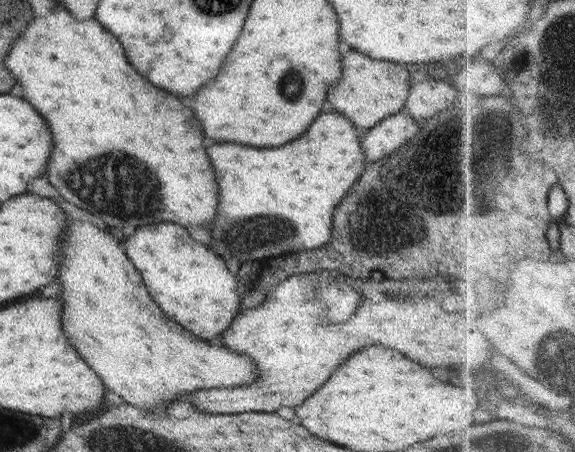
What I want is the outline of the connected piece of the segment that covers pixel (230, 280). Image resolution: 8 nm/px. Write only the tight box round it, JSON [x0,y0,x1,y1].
[125,223,241,341]

